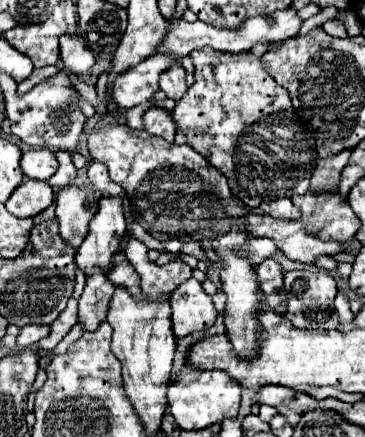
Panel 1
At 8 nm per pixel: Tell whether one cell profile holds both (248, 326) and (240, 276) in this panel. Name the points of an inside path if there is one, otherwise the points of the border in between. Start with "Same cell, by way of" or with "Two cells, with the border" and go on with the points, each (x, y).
Same cell, by way of (242, 301)

